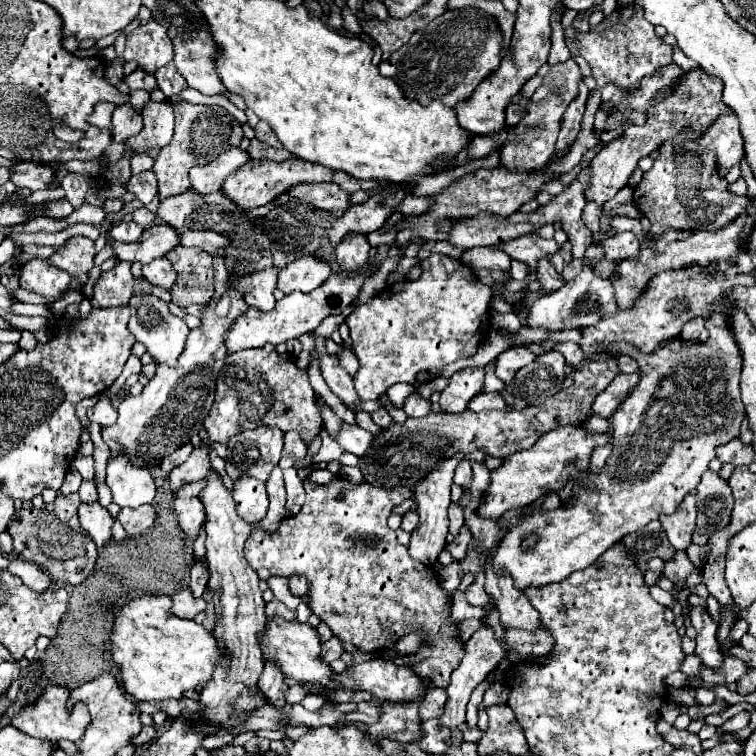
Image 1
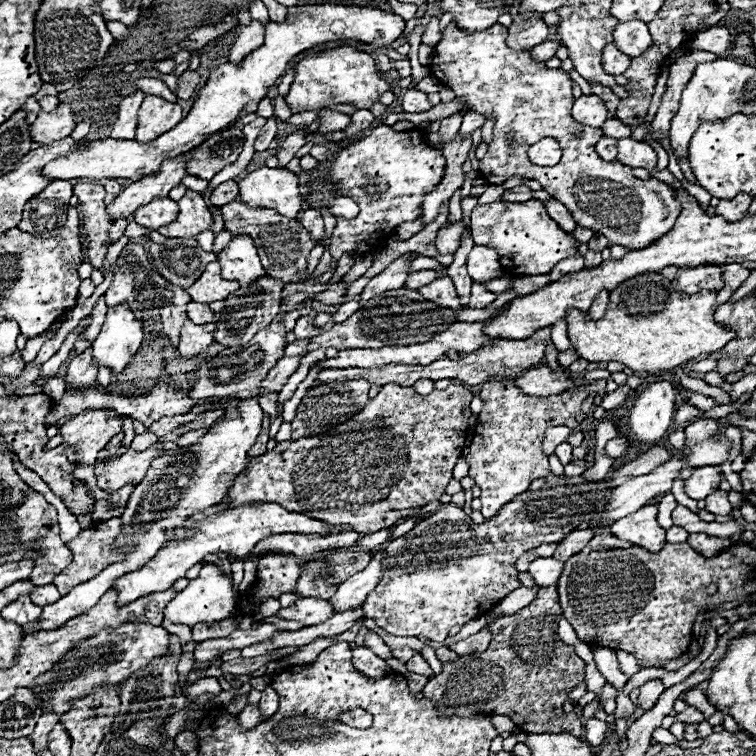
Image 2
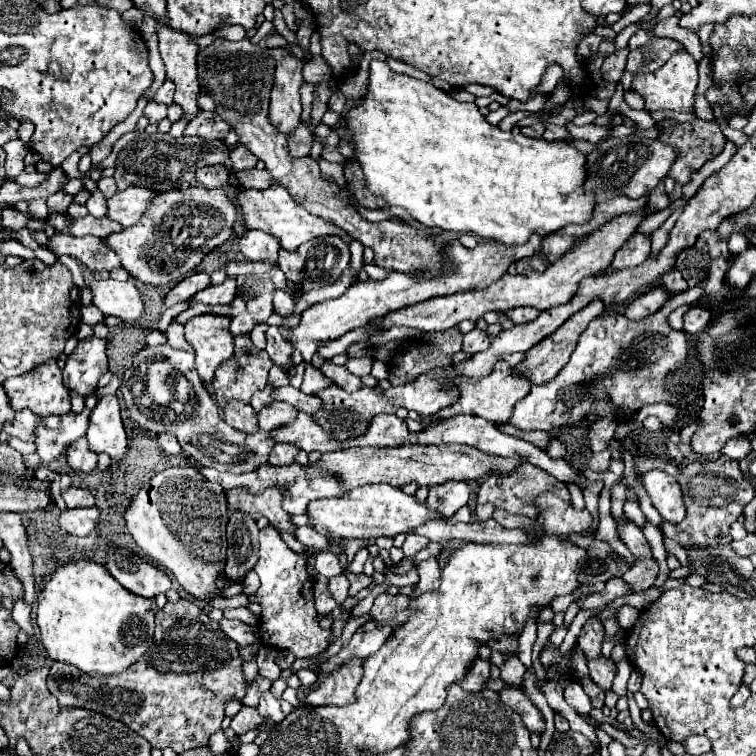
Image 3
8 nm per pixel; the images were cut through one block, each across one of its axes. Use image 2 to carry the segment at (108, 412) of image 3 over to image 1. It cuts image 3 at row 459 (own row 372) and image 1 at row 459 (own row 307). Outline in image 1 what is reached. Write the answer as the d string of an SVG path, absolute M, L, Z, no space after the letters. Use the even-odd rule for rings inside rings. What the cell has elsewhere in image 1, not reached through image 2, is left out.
M110 460L106 470L106 486L112 490L112 498L120 508L140 508L152 504L156 496L156 484L148 470L134 468L128 460Z

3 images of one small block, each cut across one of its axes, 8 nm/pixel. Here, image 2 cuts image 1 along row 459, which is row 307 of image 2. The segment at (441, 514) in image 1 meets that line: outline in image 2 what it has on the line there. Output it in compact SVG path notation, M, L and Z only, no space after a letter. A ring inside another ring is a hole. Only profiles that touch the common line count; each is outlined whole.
M440 276L436 278L432 284L422 286L418 290L426 300L434 300L434 304L442 304L444 308L462 308L460 306L460 298L456 294L454 282L448 276Z

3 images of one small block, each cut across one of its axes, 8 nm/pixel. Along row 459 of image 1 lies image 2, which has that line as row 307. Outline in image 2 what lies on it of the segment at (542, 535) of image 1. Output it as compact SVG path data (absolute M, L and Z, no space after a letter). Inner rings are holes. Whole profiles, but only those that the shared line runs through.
M662 274L638 276L622 282L610 294L604 318L590 320L588 314L570 312L566 316L570 342L580 358L588 362L620 362L634 372L672 370L690 358L724 348L736 336L734 330L714 324L712 306L716 296L718 292L682 294Z

